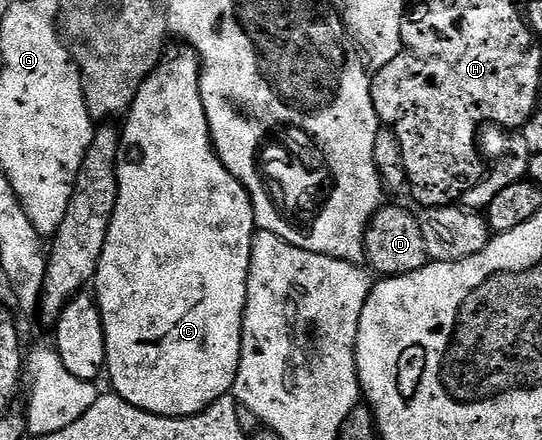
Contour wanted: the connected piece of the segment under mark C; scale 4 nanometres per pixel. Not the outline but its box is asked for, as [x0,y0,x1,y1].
[95,46,257,418]

